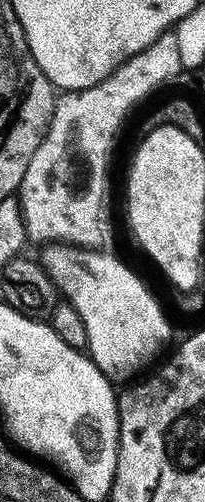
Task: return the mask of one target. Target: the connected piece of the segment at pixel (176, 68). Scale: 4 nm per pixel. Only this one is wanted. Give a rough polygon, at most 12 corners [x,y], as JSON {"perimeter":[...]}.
{"perimeter":[[175,31],[65,91],[18,192],[29,241],[112,240],[135,104],[185,71]]}

